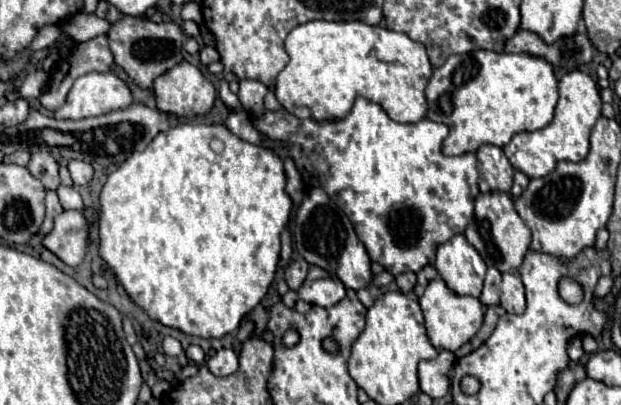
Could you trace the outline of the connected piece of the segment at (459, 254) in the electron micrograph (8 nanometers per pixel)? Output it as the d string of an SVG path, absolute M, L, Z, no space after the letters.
M457 235L437 247L435 269L451 291L471 297L481 295L487 265L473 245L467 243L465 235Z

